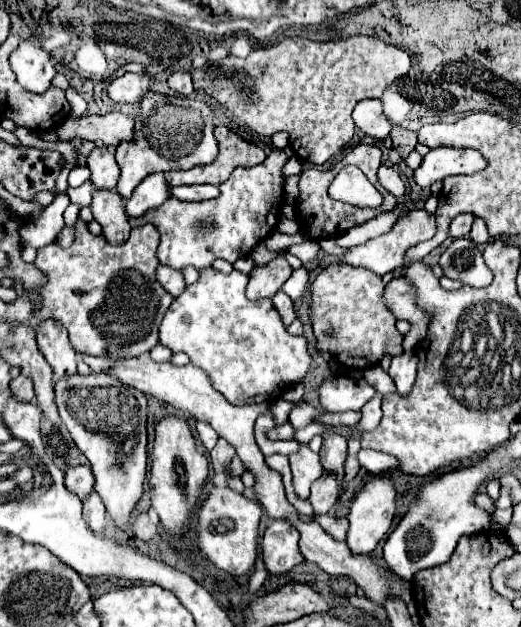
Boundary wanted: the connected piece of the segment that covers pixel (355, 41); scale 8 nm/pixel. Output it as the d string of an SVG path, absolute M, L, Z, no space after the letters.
M354 35L348 39L326 41L326 43L310 41L302 37L286 37L278 45L256 49L246 59L230 55L222 59L218 65L206 65L202 69L194 69L192 75L188 71L172 73L168 77L168 85L172 91L182 95L190 95L194 89L214 95L222 105L226 105L234 113L234 117L244 121L258 135L274 135L278 131L290 133L289 146L296 151L296 155L302 161L322 165L354 137L354 129L356 129L352 121L354 105L368 97L382 97L382 91L392 81L408 73L410 63L412 61L406 51L386 45L376 37Z

